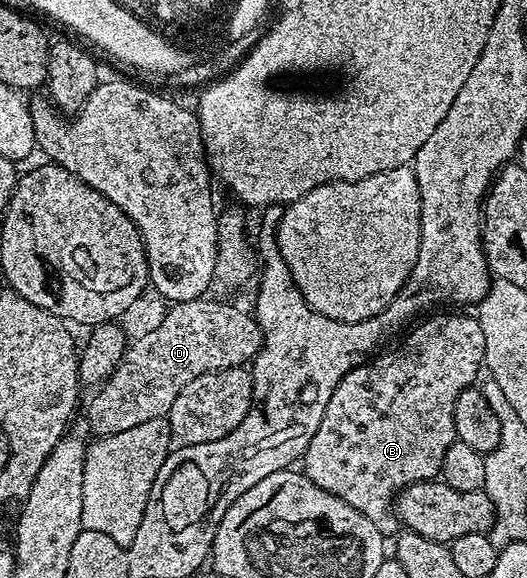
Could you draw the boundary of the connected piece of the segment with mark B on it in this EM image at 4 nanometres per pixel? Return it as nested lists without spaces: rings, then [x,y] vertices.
[[[453,310],[450,316],[433,316],[430,320],[423,321],[398,348],[393,348],[390,352],[385,353],[382,351],[366,360],[364,364],[360,364],[358,368],[351,369],[341,379],[339,386],[335,386],[335,394],[331,394],[331,402],[327,402],[327,410],[323,410],[323,422],[319,422],[319,430],[315,430],[315,438],[311,438],[305,451],[303,471],[309,480],[315,482],[315,486],[319,486],[323,490],[335,494],[343,502],[347,502],[347,506],[359,510],[359,514],[363,514],[371,522],[375,522],[375,526],[382,534],[398,531],[399,521],[395,511],[395,501],[407,485],[418,484],[424,480],[435,480],[440,477],[443,454],[447,454],[447,446],[451,446],[453,441],[457,439],[455,434],[455,398],[459,398],[459,394],[463,394],[463,390],[474,387],[475,381],[478,379],[477,371],[482,371],[485,363],[483,326],[479,326],[476,315],[460,316],[457,312],[460,311]]]

